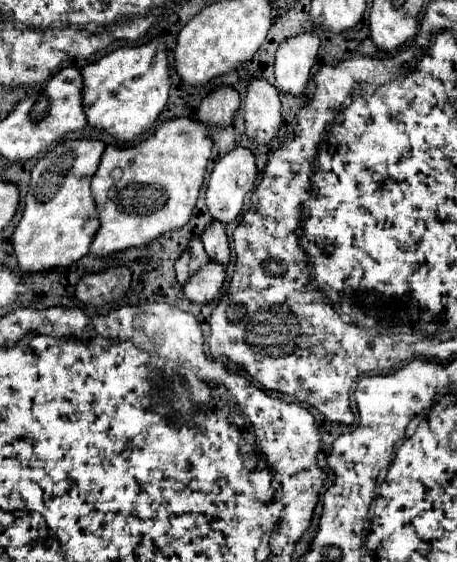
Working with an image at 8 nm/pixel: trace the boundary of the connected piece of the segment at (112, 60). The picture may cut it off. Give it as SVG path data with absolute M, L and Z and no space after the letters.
M151 37L139 47L119 47L99 61L81 69L83 73L83 101L91 127L103 129L109 135L131 141L153 127L159 113L165 109L169 97L169 61L165 37Z

